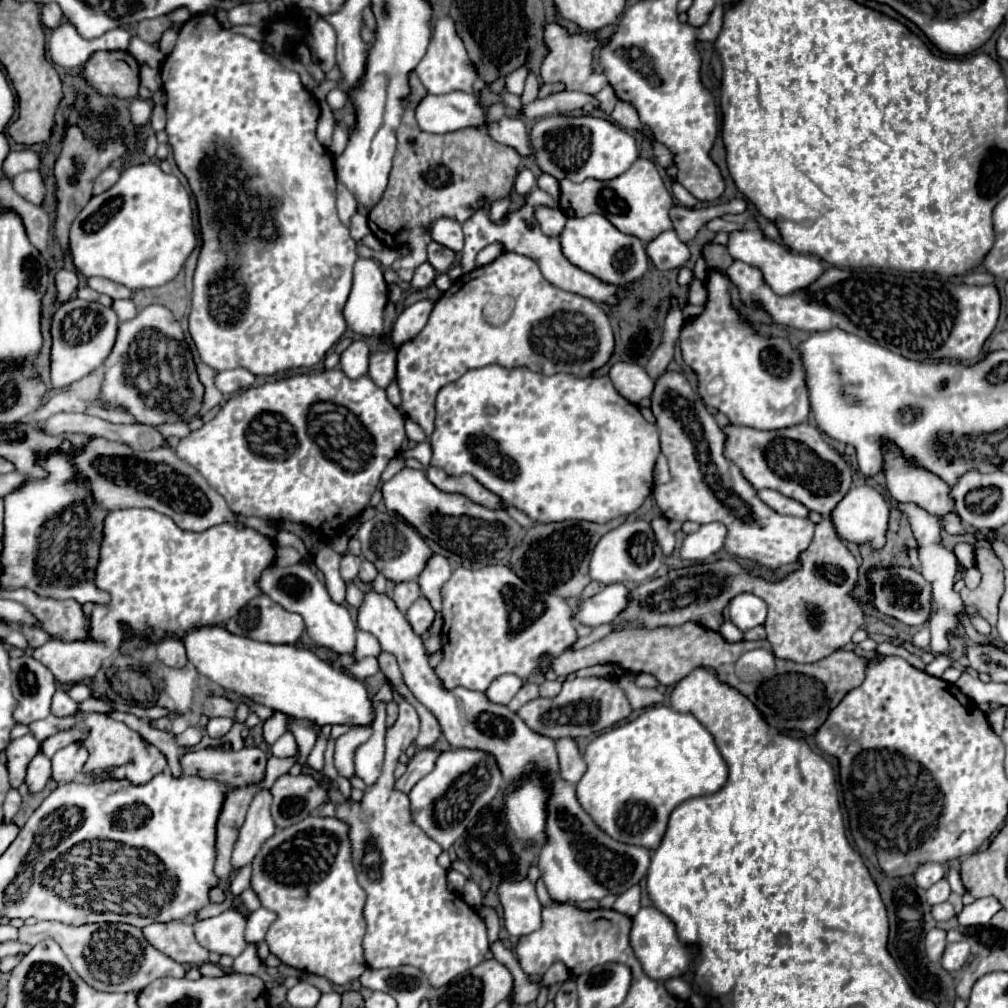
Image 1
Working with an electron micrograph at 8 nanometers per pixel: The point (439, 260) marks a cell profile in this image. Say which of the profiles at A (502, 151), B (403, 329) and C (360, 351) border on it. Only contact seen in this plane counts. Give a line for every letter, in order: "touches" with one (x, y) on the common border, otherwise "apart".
A: touches (425, 250)
B: apart
C: apart

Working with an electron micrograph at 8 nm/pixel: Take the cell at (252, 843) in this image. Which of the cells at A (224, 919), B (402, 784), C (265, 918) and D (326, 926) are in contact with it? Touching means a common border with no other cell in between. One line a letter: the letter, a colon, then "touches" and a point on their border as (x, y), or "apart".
A: apart
B: apart
C: apart
D: touches (263, 844)

